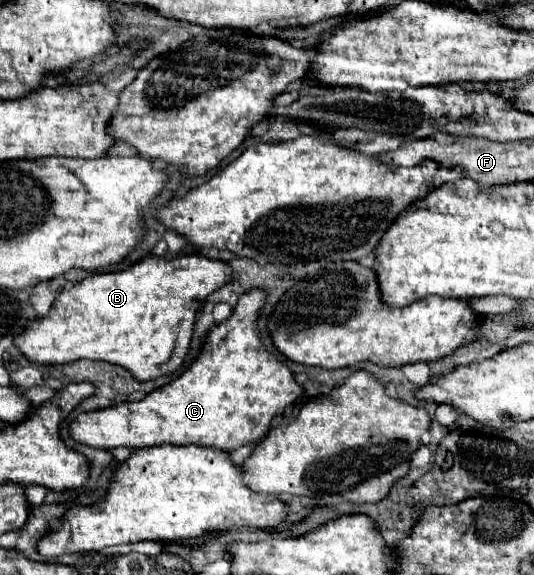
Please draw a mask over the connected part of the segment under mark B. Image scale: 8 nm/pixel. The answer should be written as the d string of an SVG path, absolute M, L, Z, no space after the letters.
M202 254L174 260L146 256L126 270L92 274L72 288L64 288L48 316L28 322L16 336L16 348L38 364L68 364L74 360L100 360L126 368L132 378L146 382L176 372L192 340L196 314L208 294L230 280L228 262Z

